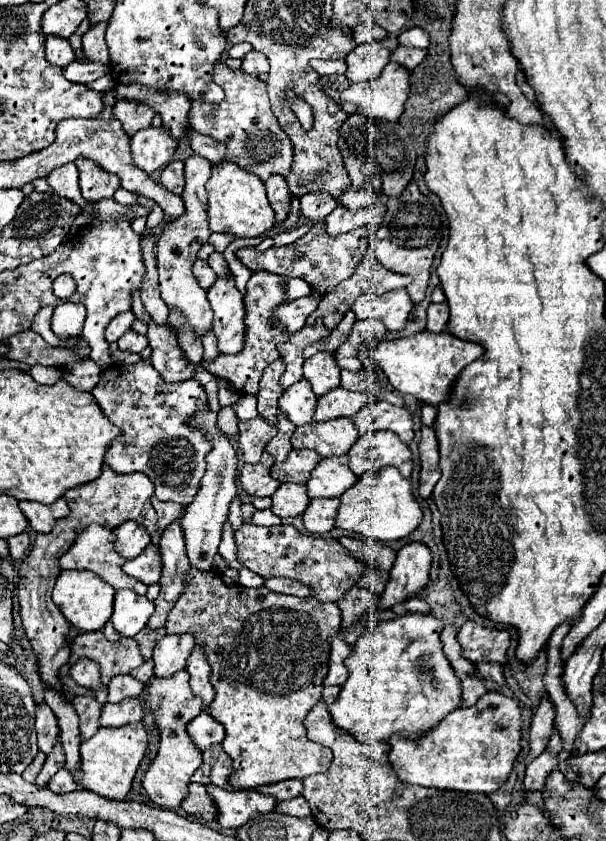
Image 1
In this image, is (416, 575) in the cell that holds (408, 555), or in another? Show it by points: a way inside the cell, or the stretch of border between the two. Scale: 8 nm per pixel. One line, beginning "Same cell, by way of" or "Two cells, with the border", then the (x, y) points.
Same cell, by way of (408, 566)

